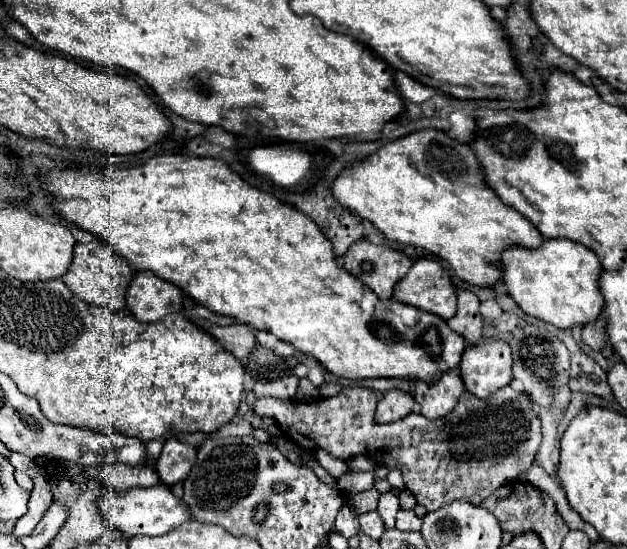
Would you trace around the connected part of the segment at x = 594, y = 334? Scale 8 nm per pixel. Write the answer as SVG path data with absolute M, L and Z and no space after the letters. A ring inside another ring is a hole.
M591 322L591 324L585 324L581 328L581 342L589 344L593 350L601 350L603 344L607 344L607 338L605 338L605 332L603 332L603 326L601 322Z

